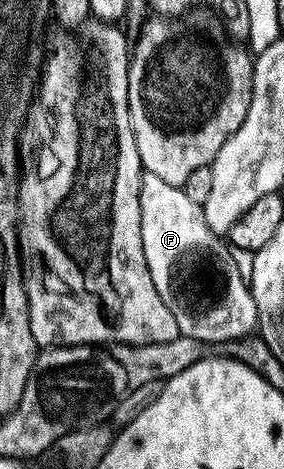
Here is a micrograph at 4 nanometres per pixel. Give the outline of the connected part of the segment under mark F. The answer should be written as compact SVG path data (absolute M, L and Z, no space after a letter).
M150 172L150 180L142 180L142 185L140 186L140 238L144 242L144 258L148 262L148 274L152 274L152 283L156 286L156 294L160 294L160 298L164 298L164 306L168 306L168 310L172 310L172 318L176 318L176 326L179 333L183 336L202 340L207 346L222 343L225 345L227 342L234 342L239 338L249 337L258 327L256 302L250 293L250 286L243 269L241 272L238 269L237 262L234 261L235 253L224 242L224 245L222 245L221 240L223 239L217 233L211 231L208 224L204 222L202 206L196 202L192 202L192 198L188 198L185 187L164 182L164 178L154 180L155 177L156 174Z

